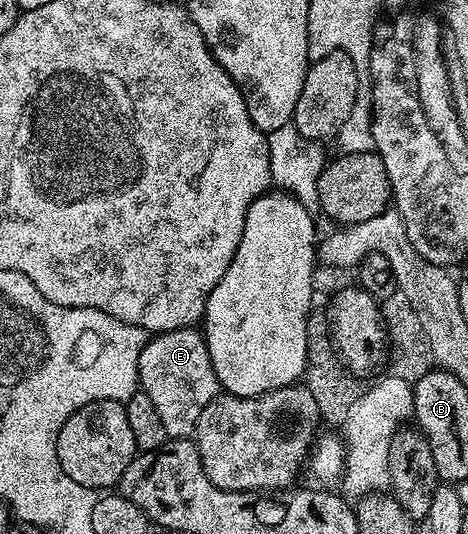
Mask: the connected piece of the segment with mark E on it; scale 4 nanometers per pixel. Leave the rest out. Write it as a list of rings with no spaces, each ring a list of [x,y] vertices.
[[[179,328],[153,335],[138,354],[139,391],[146,393],[158,409],[169,438],[188,438],[195,433],[202,410],[221,391],[203,331]]]

